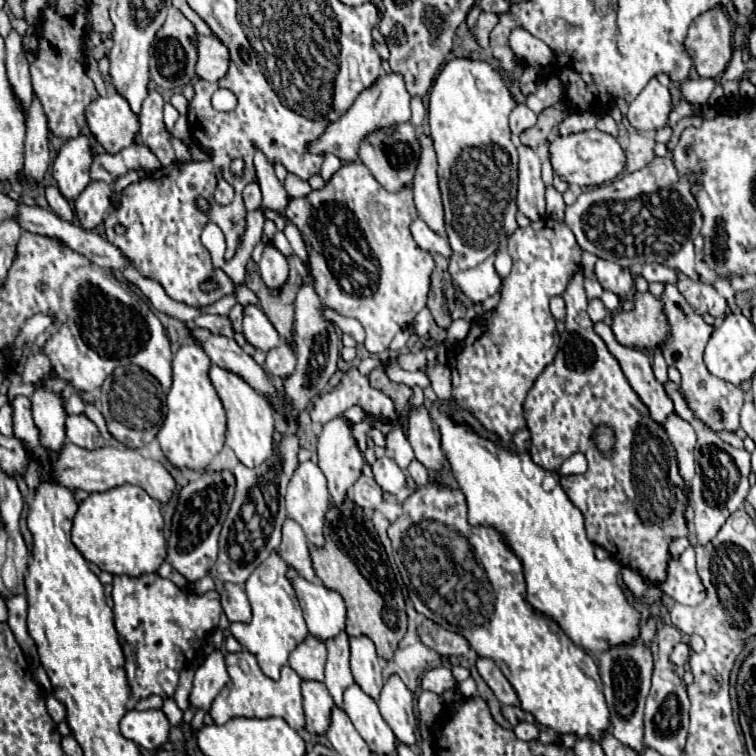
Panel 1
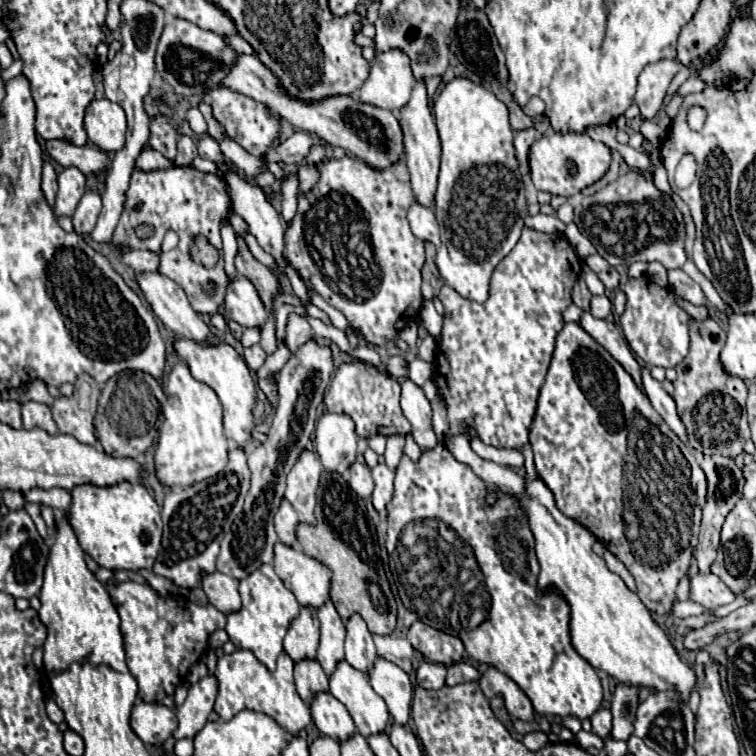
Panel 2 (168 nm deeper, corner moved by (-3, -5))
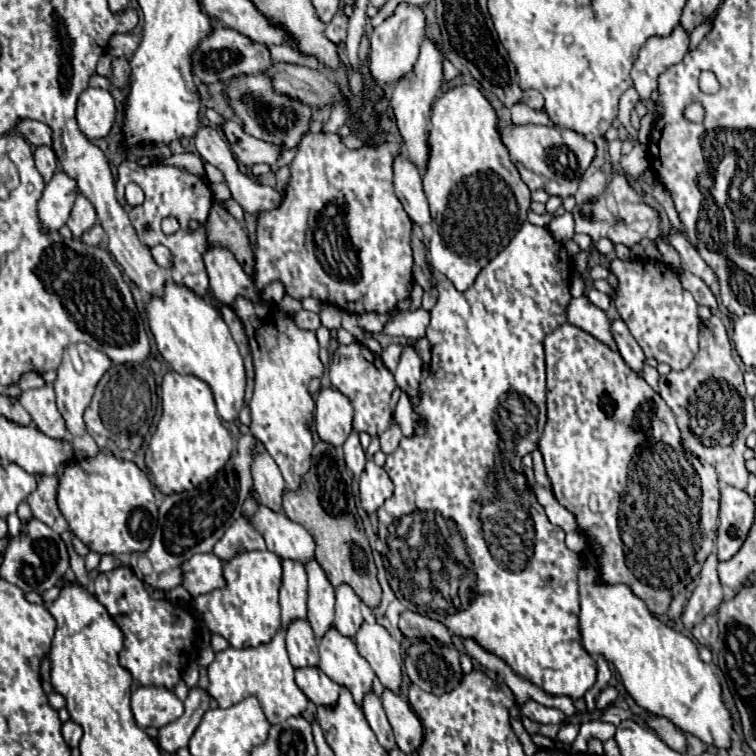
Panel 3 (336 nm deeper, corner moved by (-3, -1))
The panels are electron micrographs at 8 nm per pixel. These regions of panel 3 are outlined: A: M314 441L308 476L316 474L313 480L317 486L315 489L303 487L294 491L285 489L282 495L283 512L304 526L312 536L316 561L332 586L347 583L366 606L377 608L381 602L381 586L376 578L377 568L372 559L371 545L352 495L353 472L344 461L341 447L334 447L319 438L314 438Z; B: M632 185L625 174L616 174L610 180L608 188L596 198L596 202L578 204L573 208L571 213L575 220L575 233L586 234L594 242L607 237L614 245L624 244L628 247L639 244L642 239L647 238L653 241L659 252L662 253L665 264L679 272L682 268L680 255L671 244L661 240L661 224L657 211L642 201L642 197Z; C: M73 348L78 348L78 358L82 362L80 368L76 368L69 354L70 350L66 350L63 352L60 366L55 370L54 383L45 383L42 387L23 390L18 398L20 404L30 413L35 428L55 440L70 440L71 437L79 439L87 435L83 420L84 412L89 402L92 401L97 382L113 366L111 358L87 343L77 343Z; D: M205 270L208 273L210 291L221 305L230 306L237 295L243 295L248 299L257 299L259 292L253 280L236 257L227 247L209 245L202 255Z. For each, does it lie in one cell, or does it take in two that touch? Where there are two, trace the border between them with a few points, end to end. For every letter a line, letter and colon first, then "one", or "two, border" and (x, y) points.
A: one
B: one
C: two, border (53, 384), (56, 407), (71, 436)
D: one

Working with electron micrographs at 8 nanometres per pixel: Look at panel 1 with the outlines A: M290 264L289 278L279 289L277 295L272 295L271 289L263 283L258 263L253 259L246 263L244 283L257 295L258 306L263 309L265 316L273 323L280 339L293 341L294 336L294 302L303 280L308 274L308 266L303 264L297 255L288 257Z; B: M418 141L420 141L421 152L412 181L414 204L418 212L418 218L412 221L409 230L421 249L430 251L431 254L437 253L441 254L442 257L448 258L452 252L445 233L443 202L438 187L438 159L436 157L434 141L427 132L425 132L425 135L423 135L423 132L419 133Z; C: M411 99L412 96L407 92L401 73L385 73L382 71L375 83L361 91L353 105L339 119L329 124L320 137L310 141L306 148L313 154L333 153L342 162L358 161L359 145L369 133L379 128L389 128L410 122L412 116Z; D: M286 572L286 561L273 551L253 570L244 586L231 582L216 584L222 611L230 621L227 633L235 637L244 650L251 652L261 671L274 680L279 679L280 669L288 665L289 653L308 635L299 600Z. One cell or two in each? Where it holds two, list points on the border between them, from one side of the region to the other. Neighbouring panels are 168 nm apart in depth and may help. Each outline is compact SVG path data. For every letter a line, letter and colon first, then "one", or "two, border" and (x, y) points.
A: one
B: two, border (418, 218), (438, 234), (445, 237)
C: one
D: two, border (244, 586), (244, 593), (251, 609), (250, 619), (246, 622), (234, 621), (230, 623)

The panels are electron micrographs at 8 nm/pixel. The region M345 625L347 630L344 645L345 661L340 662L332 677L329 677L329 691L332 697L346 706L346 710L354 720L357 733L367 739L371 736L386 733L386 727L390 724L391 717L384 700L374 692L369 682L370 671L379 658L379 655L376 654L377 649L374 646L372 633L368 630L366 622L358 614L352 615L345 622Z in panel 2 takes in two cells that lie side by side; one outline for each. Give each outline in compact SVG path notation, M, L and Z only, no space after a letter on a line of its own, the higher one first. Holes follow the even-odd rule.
M358 614L352 615L345 625L347 630L344 645L345 661L359 672L370 675L374 663L379 658L372 633Z
M342 661L334 670L332 677L329 677L329 691L332 697L346 706L346 710L354 720L357 733L360 733L364 739L386 733L386 727L391 722L390 713L384 700L374 692L369 682L369 675L359 672L349 666L348 662Z

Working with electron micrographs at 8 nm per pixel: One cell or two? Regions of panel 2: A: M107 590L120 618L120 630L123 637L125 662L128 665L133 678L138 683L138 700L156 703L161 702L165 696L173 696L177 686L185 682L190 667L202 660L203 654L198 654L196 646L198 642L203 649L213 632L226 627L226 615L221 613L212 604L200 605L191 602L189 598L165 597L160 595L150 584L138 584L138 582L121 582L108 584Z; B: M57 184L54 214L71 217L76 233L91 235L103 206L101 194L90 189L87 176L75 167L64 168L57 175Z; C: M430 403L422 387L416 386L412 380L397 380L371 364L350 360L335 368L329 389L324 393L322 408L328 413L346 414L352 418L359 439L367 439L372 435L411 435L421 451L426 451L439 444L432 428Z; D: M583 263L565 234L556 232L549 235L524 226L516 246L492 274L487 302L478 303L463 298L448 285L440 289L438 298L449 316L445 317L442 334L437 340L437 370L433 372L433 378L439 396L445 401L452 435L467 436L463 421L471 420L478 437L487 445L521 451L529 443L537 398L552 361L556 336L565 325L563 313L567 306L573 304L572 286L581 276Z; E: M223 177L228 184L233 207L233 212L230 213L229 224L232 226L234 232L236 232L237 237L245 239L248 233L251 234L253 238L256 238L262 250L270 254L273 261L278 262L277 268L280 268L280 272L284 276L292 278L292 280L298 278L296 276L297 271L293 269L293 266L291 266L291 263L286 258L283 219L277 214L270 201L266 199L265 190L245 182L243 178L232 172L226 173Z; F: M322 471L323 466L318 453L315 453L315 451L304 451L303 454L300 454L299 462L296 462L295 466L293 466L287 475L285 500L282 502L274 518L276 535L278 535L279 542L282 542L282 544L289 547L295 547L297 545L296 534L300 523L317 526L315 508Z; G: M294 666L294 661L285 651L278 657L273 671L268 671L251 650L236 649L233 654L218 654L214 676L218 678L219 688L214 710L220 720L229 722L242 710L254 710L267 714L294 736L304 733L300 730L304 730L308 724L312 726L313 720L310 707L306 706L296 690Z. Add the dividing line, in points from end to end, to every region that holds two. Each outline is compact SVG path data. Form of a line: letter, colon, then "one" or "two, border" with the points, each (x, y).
A: one
B: two, border (89, 189), (77, 202), (72, 216)
C: two, border (400, 380), (399, 403), (403, 416), (411, 425), (409, 434)
D: one
E: two, border (233, 211), (246, 222), (249, 232)
F: two, border (285, 498), (296, 512), (300, 522)
G: one

